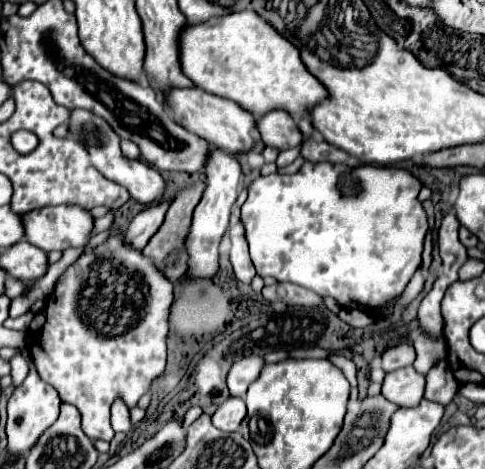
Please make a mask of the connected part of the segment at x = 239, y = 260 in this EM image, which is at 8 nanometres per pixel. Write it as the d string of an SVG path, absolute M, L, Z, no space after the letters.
M237 223L235 227L231 227L229 237L231 237L231 253L229 253L229 257L231 257L231 265L233 265L233 271L235 271L235 277L241 283L249 285L253 281L253 277L255 277L255 267L253 267L253 263L249 259L243 223Z

